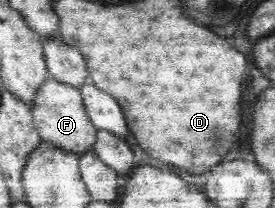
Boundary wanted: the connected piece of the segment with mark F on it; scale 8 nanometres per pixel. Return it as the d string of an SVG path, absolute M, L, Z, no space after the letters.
M47 79L36 97L32 99L30 110L36 131L43 141L77 156L92 151L99 129L92 125L86 115L80 88L72 88L71 85L55 79Z

